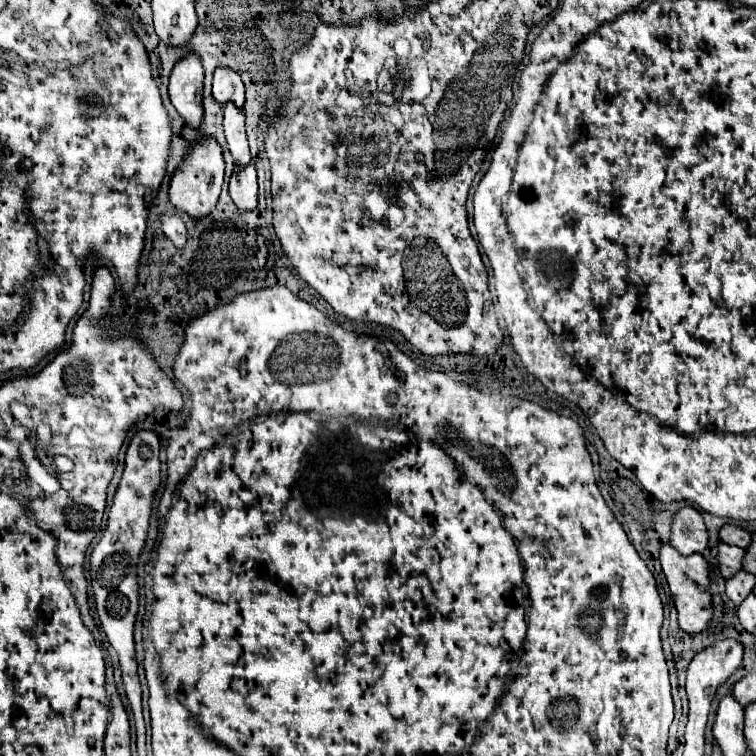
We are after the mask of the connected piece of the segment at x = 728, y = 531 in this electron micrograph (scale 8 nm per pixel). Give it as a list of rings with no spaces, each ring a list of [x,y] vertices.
[[[726,524],[720,528],[720,540],[724,544],[734,544],[734,546],[740,546],[740,548],[748,548],[750,540],[752,540],[752,534],[740,526],[734,526],[734,524]]]

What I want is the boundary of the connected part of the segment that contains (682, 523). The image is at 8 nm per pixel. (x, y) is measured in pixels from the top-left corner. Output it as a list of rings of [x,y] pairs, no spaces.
[[[684,506],[674,514],[670,544],[684,556],[702,552],[706,548],[708,532],[706,532],[702,514],[696,508]]]

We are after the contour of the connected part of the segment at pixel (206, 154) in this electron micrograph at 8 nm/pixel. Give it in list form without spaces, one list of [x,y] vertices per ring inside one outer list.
[[[200,140],[200,144],[192,146],[188,158],[182,162],[182,166],[176,170],[170,182],[170,202],[174,204],[176,210],[182,208],[194,220],[206,218],[218,204],[222,178],[224,178],[224,160],[220,146],[216,144],[216,140]]]

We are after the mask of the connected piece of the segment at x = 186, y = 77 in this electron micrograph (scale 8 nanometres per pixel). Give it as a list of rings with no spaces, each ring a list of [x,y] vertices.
[[[188,54],[184,60],[180,60],[170,74],[170,100],[192,130],[200,130],[204,118],[202,82],[204,70],[194,54]]]

